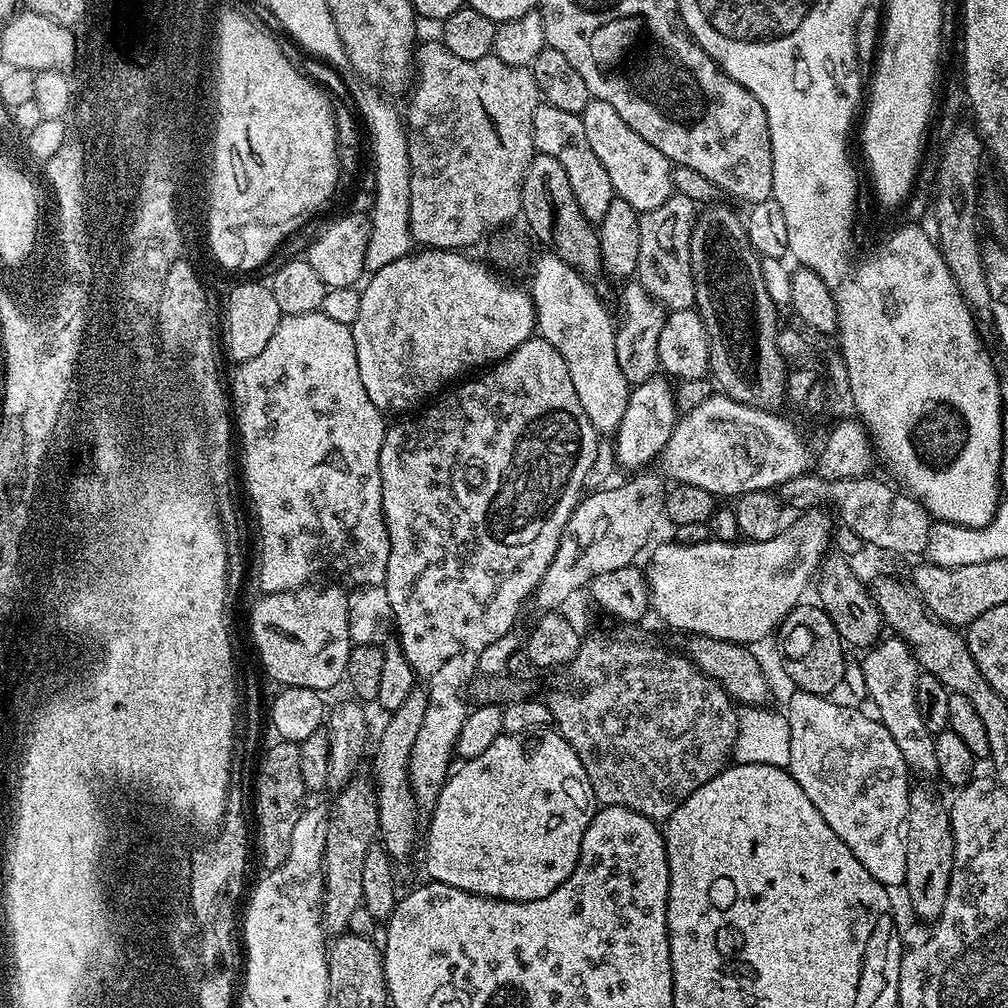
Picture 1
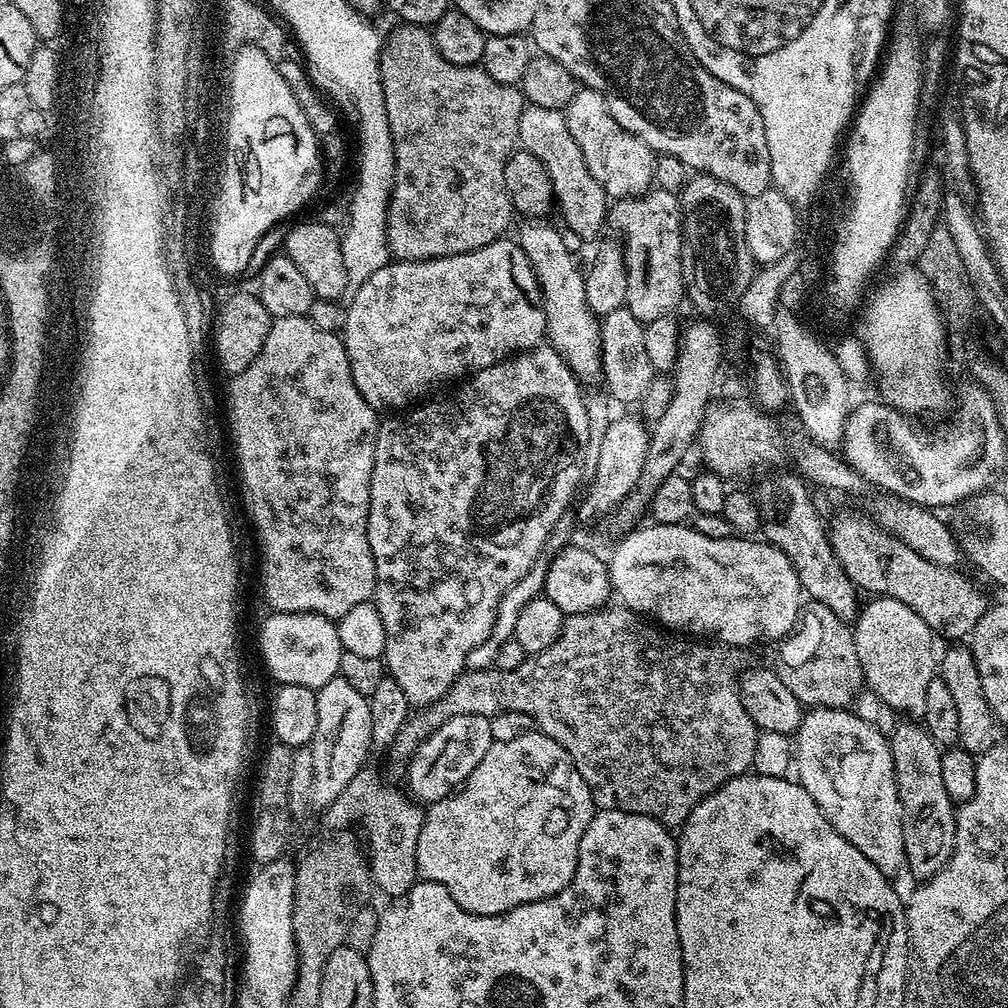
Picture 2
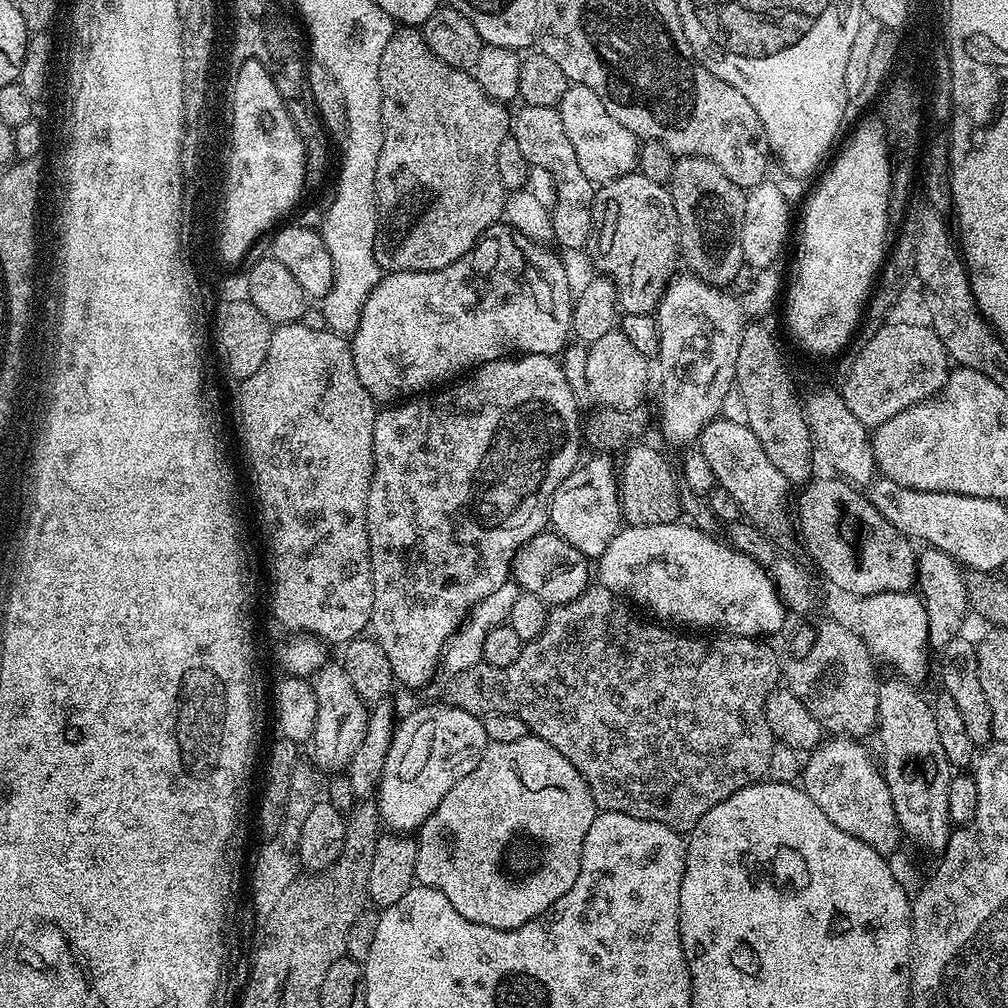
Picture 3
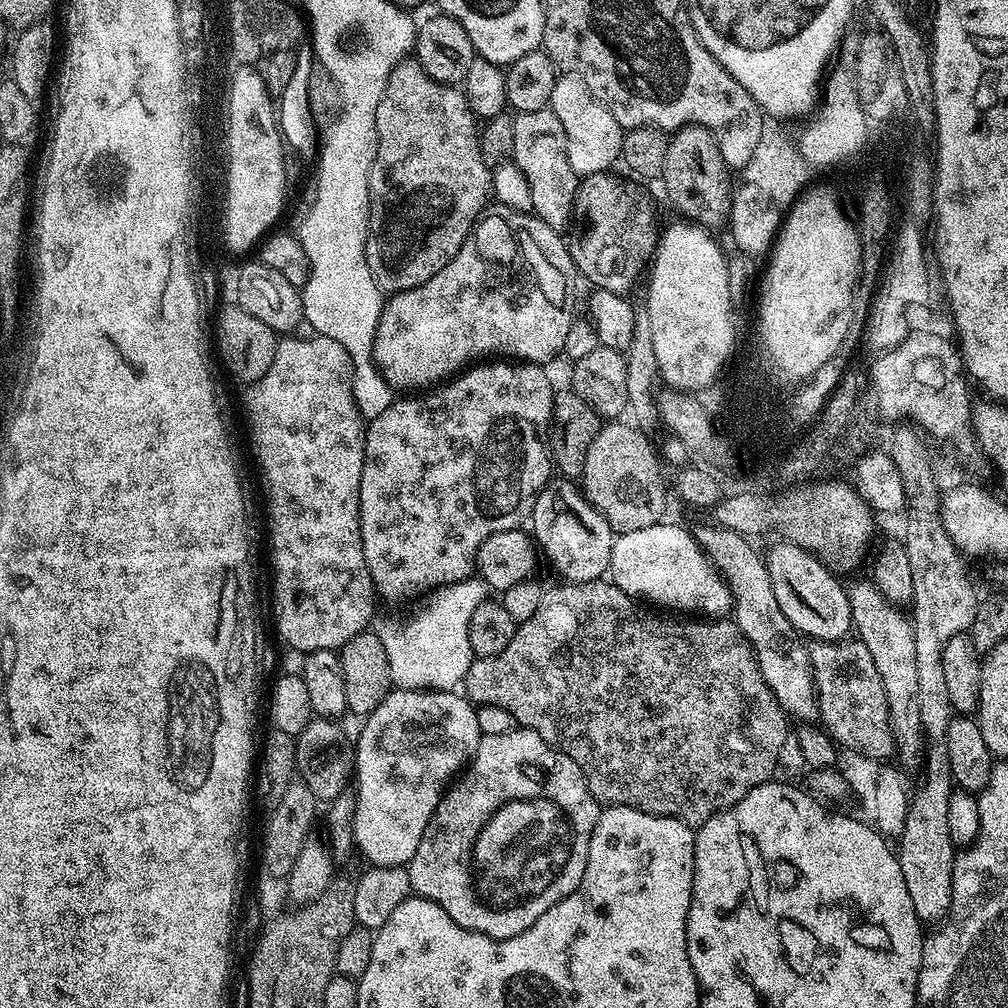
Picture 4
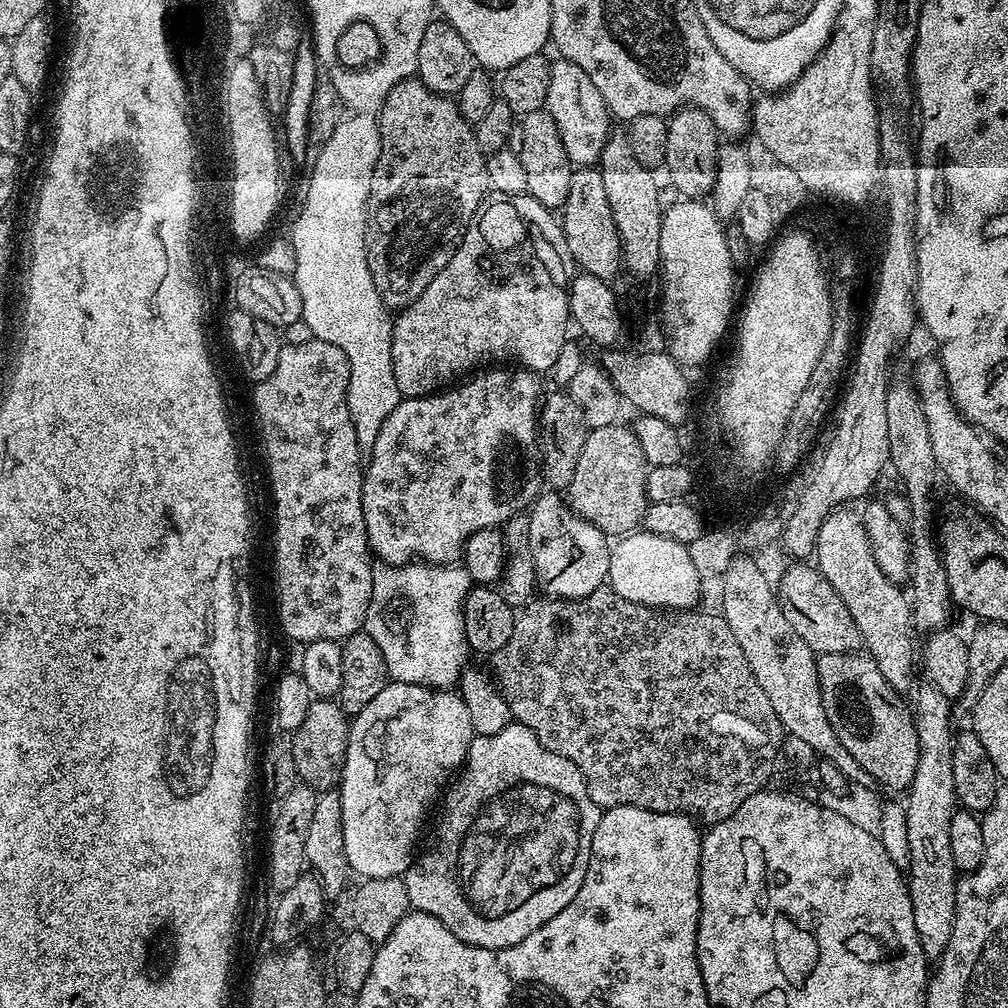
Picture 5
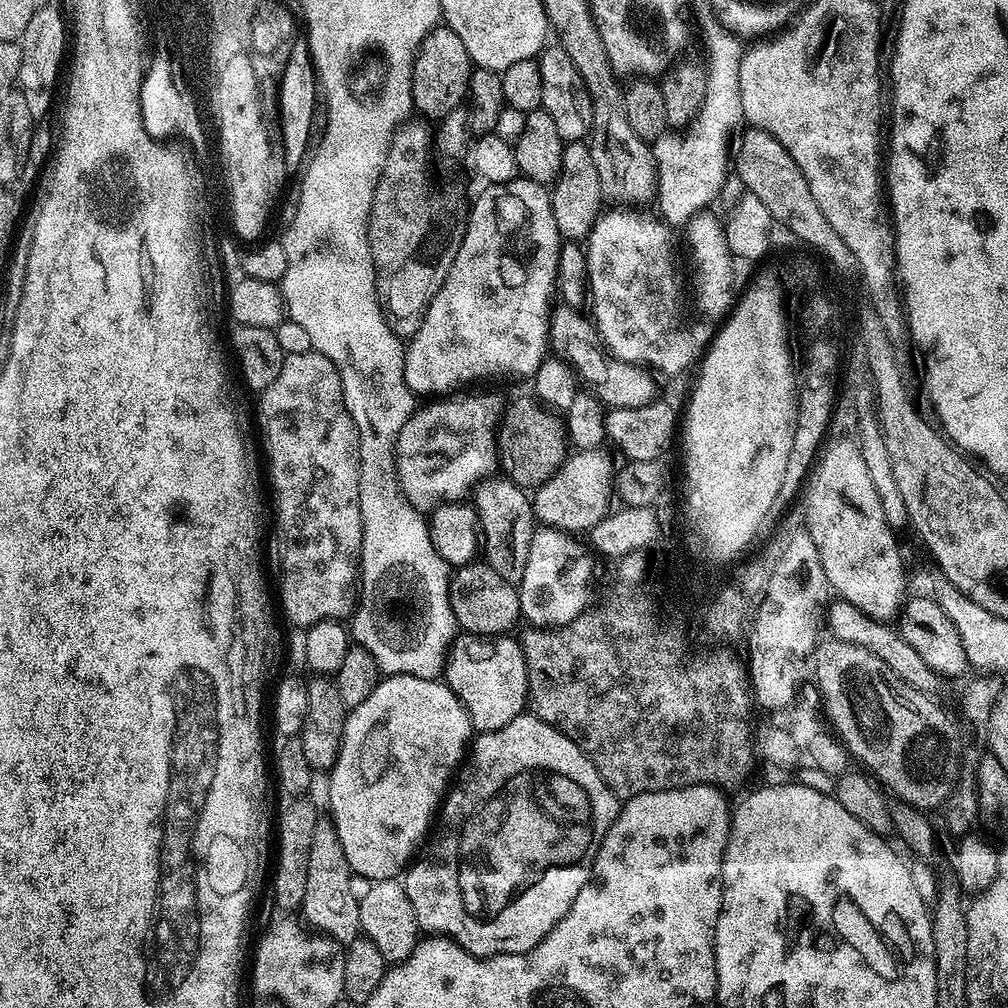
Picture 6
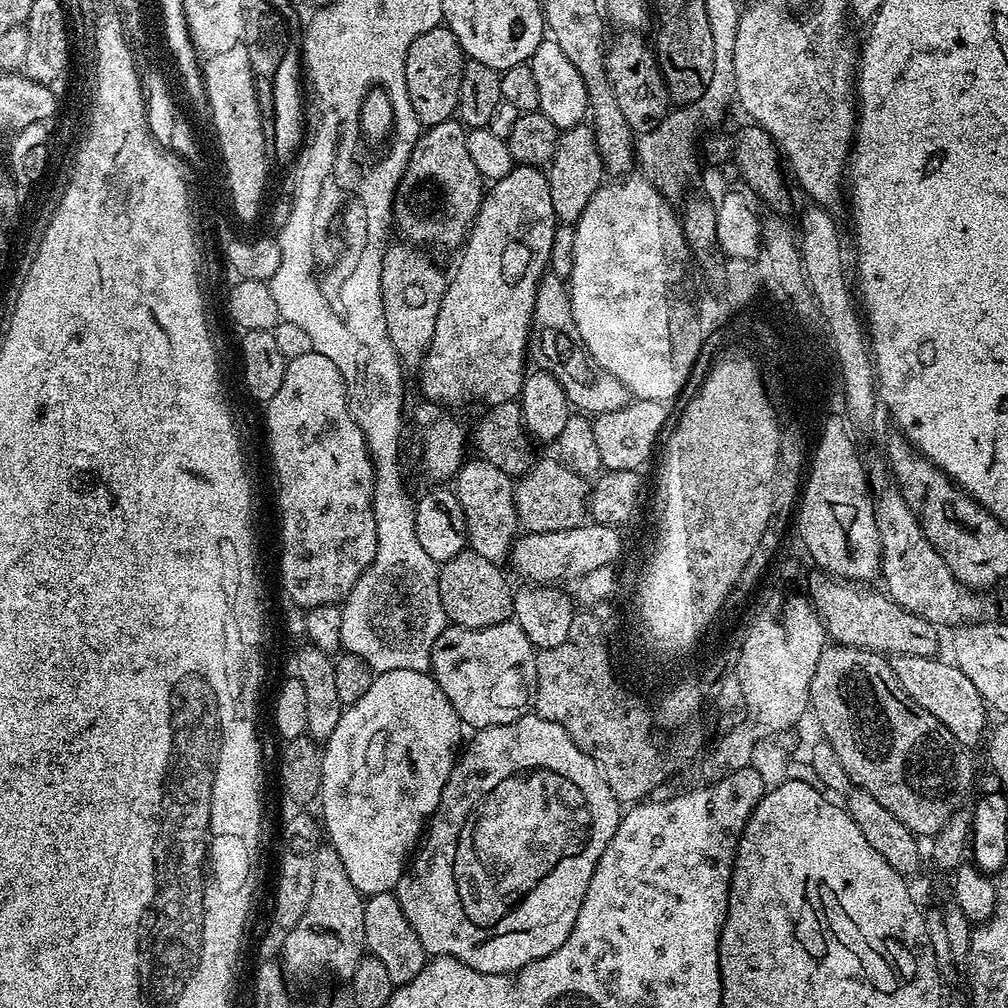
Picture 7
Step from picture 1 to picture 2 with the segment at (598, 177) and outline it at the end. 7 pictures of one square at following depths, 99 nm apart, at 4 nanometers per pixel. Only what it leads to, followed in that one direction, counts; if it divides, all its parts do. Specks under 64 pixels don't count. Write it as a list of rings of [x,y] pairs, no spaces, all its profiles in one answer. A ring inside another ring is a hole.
[[[525,103],[522,118],[518,118],[518,144],[523,151],[534,154],[542,166],[546,166],[555,207],[558,212],[560,208],[560,216],[564,219],[563,227],[580,240],[599,241],[600,231],[606,228],[610,198],[602,186],[598,186],[594,174],[590,174],[590,166],[586,166],[586,158],[582,158],[578,142],[574,142],[574,137],[570,135],[570,126],[566,126],[563,111]]]

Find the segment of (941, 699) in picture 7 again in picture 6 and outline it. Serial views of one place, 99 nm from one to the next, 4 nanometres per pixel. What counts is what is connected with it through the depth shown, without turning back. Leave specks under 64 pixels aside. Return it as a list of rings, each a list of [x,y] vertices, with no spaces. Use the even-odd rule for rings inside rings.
[[[837,599],[829,603],[826,608],[826,618],[828,614],[828,628],[835,639],[842,643],[853,644],[858,648],[865,648],[871,656],[875,656],[877,661],[885,669],[888,668],[900,680],[905,680],[912,688],[917,688],[920,692],[928,692],[932,688],[932,680],[934,681],[934,673],[930,670],[922,658],[918,658],[918,652],[914,650],[914,646],[910,646],[900,637],[899,631],[893,627],[888,628],[885,623],[879,620],[873,620],[867,616],[862,610],[858,610],[852,604],[848,604],[845,600]]]

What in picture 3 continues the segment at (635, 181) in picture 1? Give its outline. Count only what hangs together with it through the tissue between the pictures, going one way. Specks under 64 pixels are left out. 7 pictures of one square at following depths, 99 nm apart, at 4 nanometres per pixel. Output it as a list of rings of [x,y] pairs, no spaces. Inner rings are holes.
[[[569,83],[558,107],[562,127],[570,137],[570,146],[574,146],[574,154],[578,157],[578,166],[582,166],[582,174],[586,174],[593,185],[609,184],[611,180],[625,176],[637,167],[638,137],[626,130],[622,122],[610,118],[610,110],[602,106],[602,98],[598,98],[590,86]]]

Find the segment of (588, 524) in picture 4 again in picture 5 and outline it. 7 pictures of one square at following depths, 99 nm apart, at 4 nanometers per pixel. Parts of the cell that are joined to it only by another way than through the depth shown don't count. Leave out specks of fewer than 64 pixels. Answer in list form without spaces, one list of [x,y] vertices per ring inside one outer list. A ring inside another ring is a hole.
[[[544,490],[530,504],[528,545],[534,554],[536,583],[545,597],[577,600],[598,590],[608,579],[610,540],[590,522],[568,507],[565,497],[556,490]]]

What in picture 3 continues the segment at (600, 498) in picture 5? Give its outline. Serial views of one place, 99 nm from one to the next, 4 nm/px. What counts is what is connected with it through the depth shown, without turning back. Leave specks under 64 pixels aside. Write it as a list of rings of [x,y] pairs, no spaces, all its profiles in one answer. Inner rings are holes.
[[[644,442],[627,445],[628,453],[618,464],[618,487],[620,490],[620,515],[629,525],[654,526],[675,524],[681,519],[680,488],[678,480],[672,477],[672,468],[656,448]]]

